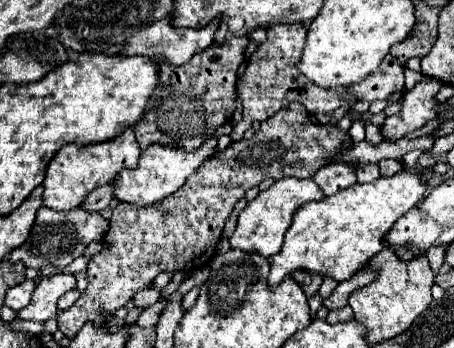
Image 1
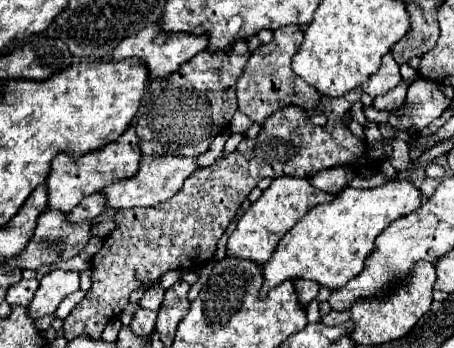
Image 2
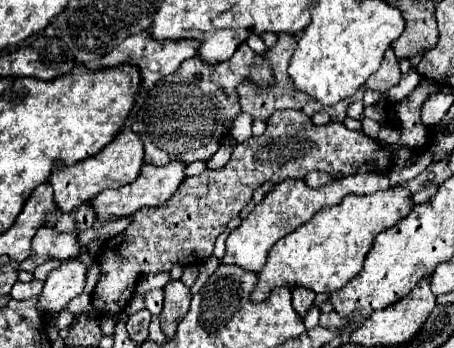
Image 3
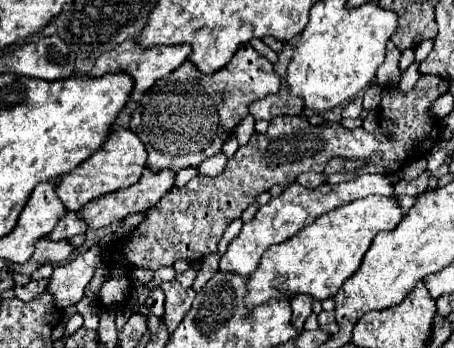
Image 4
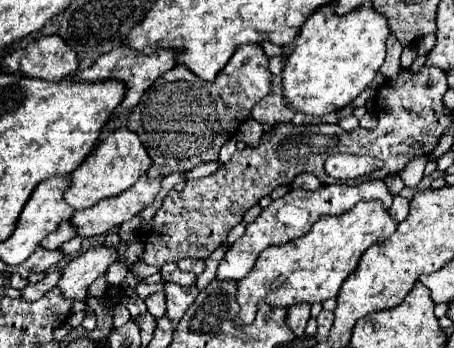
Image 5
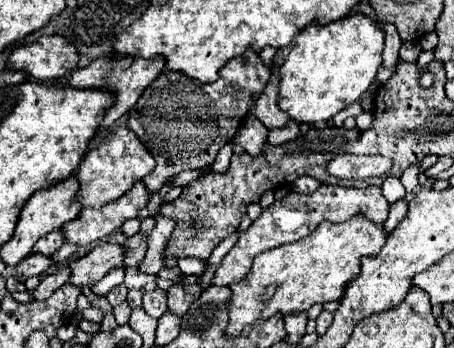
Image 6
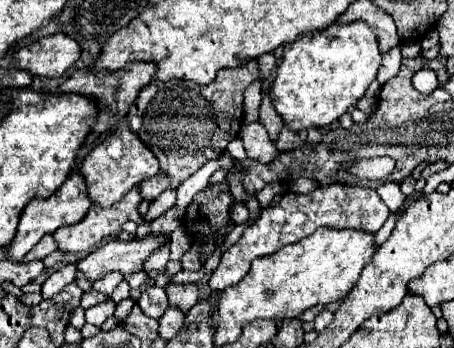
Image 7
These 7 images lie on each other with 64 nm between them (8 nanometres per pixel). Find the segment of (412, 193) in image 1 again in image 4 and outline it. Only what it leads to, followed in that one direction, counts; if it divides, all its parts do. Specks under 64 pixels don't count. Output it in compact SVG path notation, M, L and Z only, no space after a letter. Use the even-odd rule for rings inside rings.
M368 196L336 208L310 226L300 230L288 242L274 244L264 252L260 264L252 276L246 280L246 298L244 304L252 310L258 304L268 302L270 298L292 298L298 294L308 294L314 300L332 298L346 278L350 278L362 264L366 250L370 248L374 236L382 230L394 230L402 220L404 210L398 206L396 198L386 196Z

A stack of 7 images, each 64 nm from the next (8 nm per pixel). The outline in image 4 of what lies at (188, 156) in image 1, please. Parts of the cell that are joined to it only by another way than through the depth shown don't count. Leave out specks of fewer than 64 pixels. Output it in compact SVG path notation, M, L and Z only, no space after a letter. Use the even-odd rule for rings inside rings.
M146 168L144 174L142 174L142 178L140 178L134 186L128 186L128 188L124 188L124 190L120 190L120 192L110 194L110 196L100 196L100 200L88 202L88 204L78 212L78 216L88 224L88 230L100 230L100 228L104 228L104 226L110 226L110 224L114 224L114 222L124 220L128 214L144 212L144 210L156 206L158 200L160 200L164 194L168 194L170 188L174 186L174 178L176 178L174 172L156 172L156 174L154 174L154 172L150 172L150 170Z

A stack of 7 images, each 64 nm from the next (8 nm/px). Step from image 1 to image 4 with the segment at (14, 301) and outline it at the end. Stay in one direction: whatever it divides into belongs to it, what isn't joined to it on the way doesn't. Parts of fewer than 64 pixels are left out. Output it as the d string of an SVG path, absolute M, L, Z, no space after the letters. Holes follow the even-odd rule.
M42 278L42 280L36 280L36 282L28 282L26 286L16 286L14 292L16 292L16 298L20 298L24 302L30 302L36 296L44 294L46 288L48 288L48 278Z

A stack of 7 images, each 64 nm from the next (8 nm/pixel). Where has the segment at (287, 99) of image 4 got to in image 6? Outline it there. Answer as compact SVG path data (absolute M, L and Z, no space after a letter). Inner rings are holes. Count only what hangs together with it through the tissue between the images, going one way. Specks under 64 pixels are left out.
M262 92L256 102L256 118L268 128L284 128L288 122L288 116L276 106L274 92Z

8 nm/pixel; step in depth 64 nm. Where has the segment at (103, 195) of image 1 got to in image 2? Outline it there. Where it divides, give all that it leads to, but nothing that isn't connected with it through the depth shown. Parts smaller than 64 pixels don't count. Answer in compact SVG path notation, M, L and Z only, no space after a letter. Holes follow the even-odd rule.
M94 194L84 198L72 212L66 214L66 220L76 224L76 222L92 222L94 218L98 218L104 212L104 196L102 194Z

